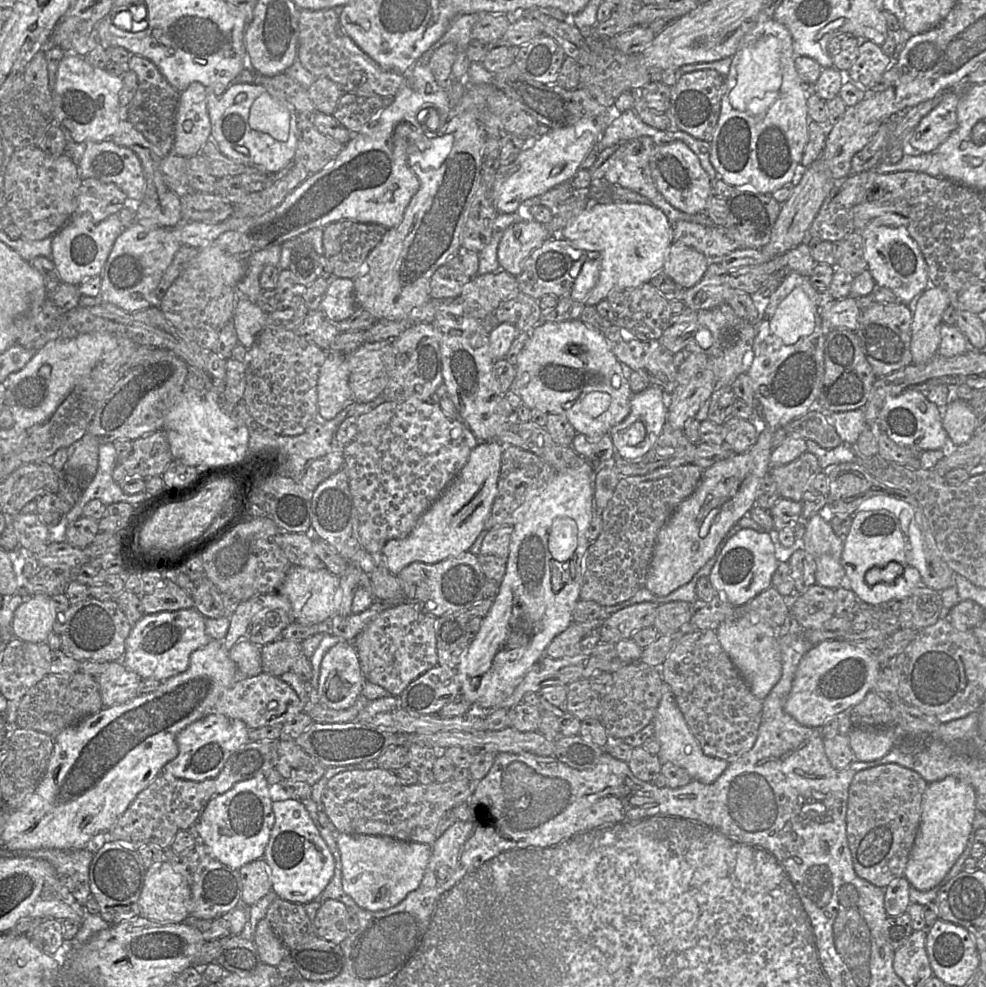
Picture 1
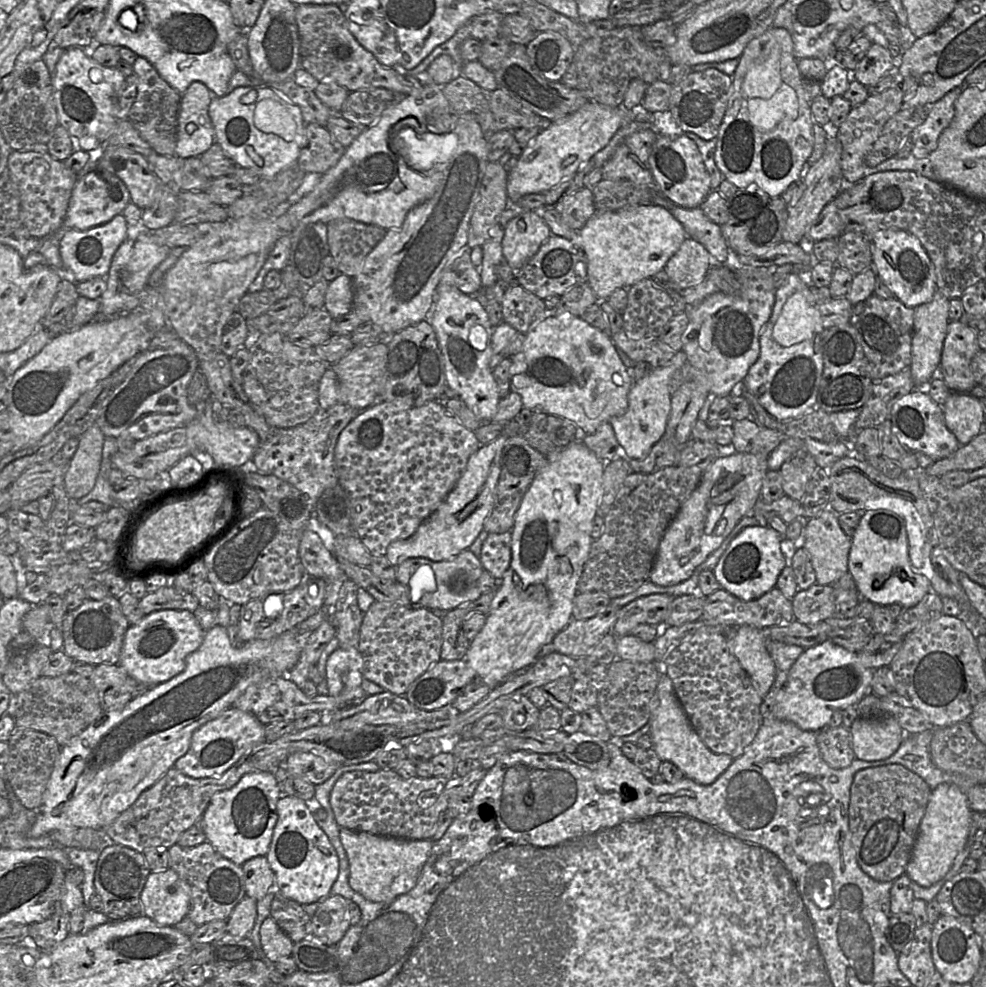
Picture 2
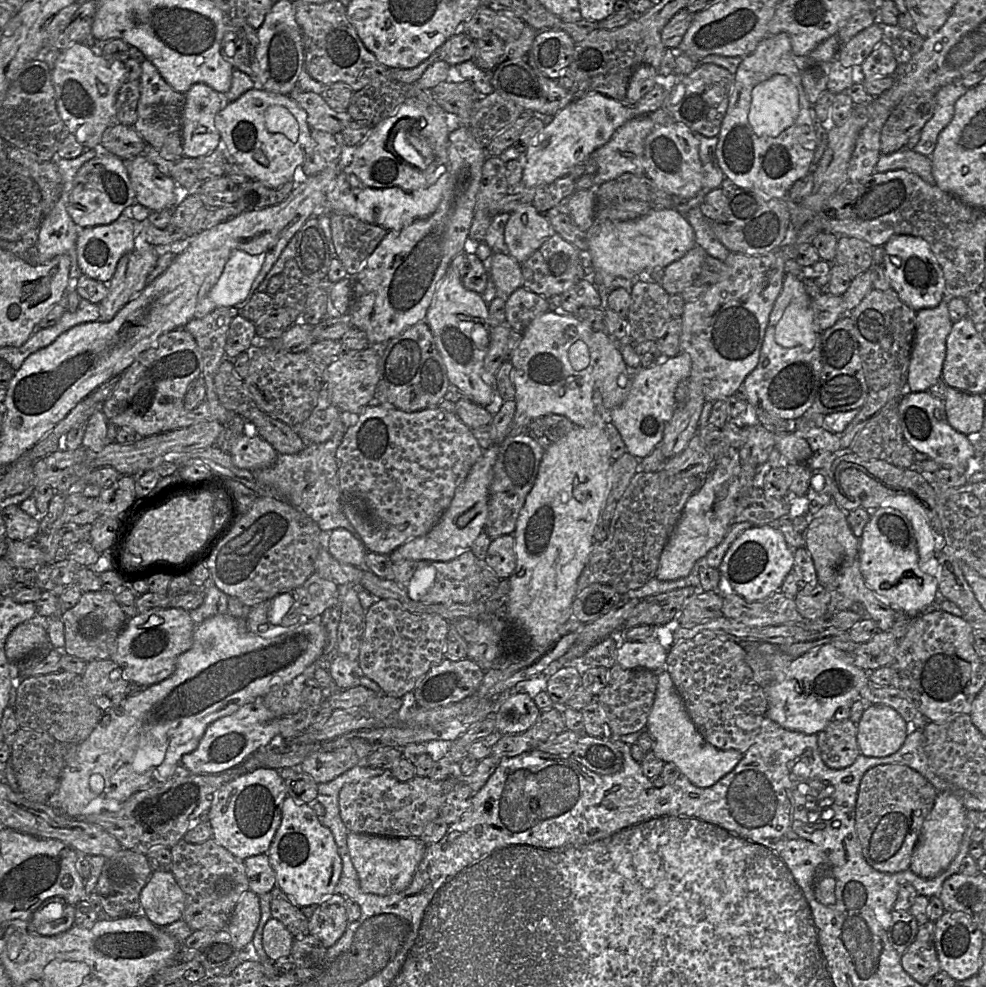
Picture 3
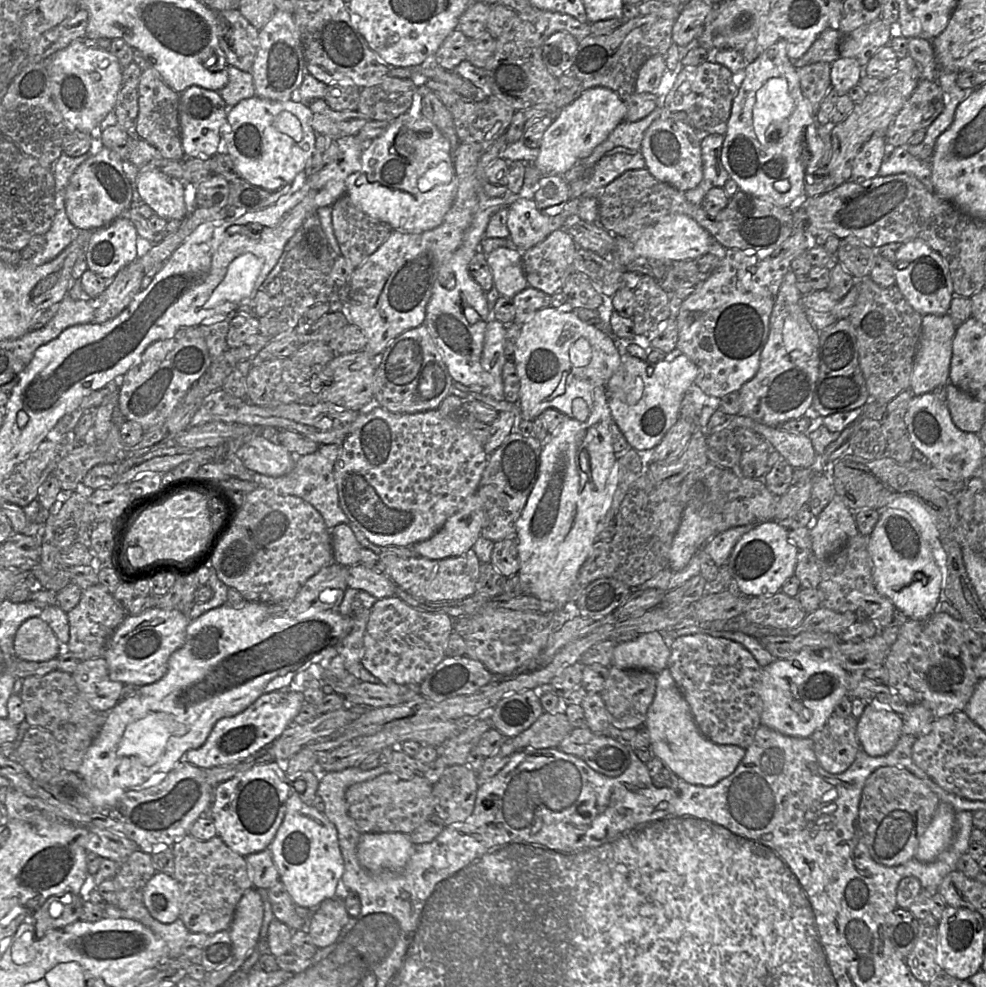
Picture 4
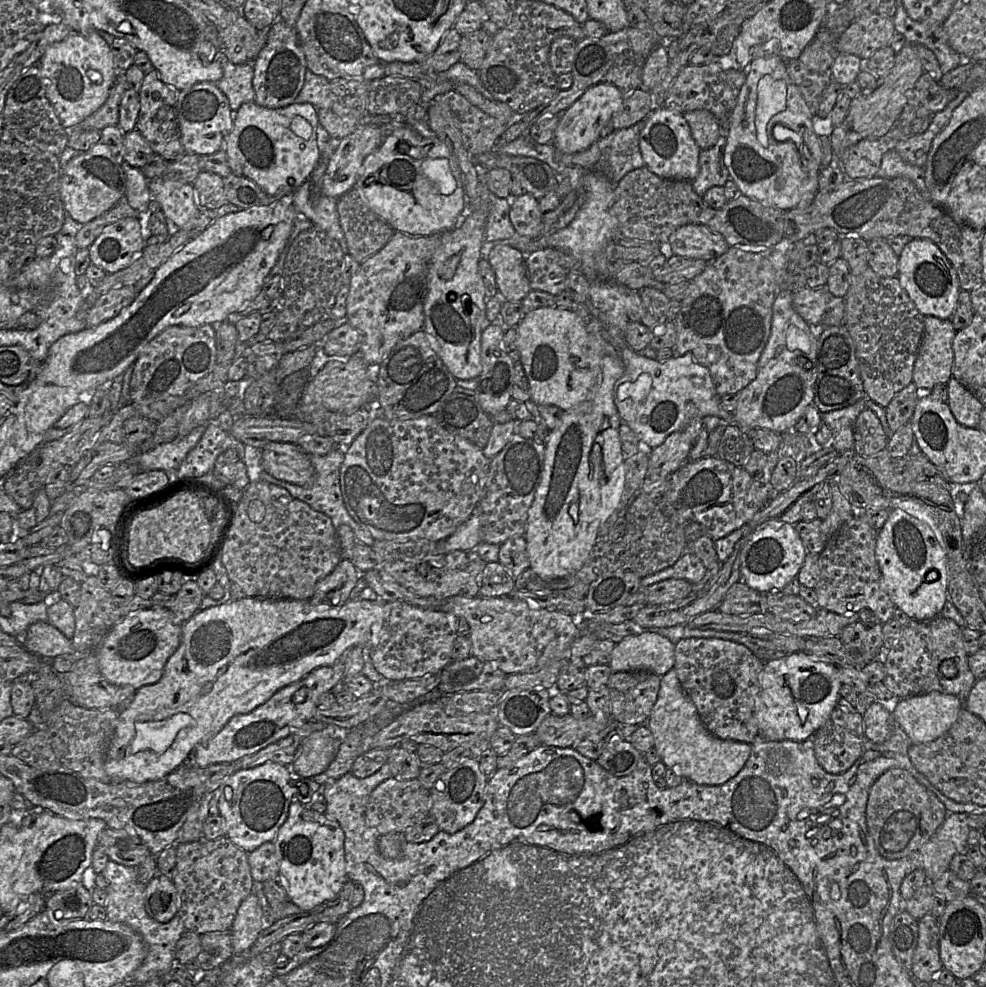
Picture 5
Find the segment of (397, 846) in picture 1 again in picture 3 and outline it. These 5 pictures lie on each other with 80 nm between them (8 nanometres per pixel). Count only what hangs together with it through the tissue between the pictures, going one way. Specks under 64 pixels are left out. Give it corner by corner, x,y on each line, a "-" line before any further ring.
349,831
347,846
361,889
366,893
386,896
408,887
424,857
427,845
419,838
386,837

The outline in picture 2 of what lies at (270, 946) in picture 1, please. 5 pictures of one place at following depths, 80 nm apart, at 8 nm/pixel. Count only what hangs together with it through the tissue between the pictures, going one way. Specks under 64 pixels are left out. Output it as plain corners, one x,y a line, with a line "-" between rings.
270,916
260,927
260,942
265,956
272,963
292,954
294,942

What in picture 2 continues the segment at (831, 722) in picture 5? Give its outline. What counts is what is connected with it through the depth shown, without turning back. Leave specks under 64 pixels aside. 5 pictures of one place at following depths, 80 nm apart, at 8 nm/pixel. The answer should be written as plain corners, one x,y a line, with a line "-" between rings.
842,725
817,732
817,743
822,758
834,769
846,768
855,759
850,730

